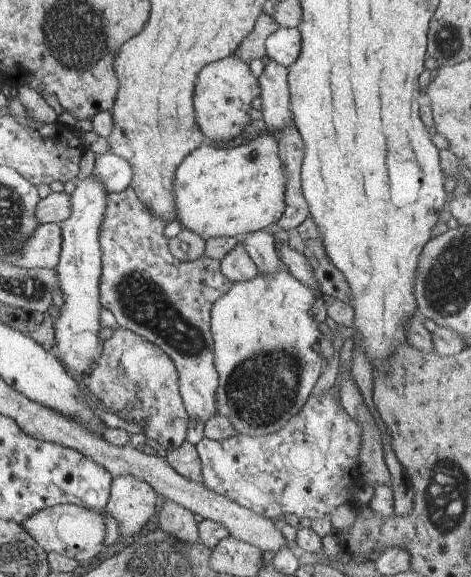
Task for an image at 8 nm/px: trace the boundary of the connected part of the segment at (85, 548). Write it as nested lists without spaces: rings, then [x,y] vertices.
[[[55,504],[42,509],[22,521],[25,531],[46,551],[59,553],[77,561],[89,561],[103,549],[105,539],[104,517],[89,508],[75,504]]]

